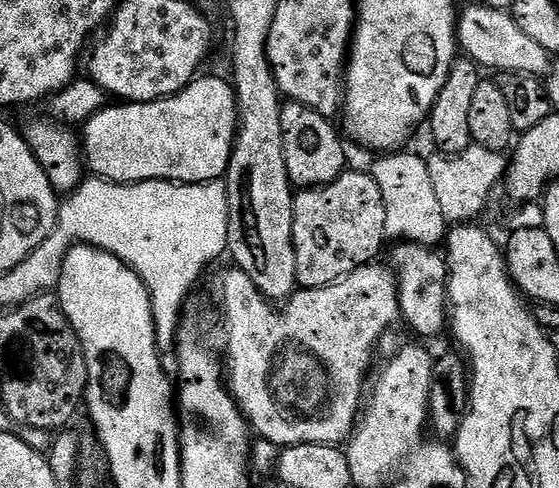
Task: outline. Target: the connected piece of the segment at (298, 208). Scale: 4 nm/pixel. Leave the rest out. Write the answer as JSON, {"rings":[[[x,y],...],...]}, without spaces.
{"rings":[[[346,170],[326,187],[310,187],[296,192],[293,200],[293,244],[295,245],[295,273],[298,284],[306,287],[327,287],[355,273],[360,267],[368,267],[387,243],[385,236],[387,209],[383,193],[372,174]]]}

